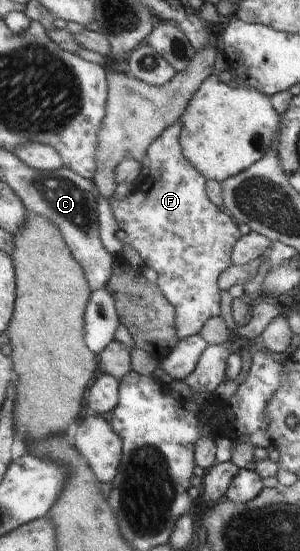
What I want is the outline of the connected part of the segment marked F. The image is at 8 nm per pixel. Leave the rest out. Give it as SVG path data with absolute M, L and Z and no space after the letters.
M182 118L179 122L171 125L169 128L161 134L161 136L153 142L153 144L149 148L149 152L146 153L145 162L146 169L144 169L141 178L135 182L134 189L132 192L125 196L124 198L113 197L114 194L109 198L109 203L111 210L114 214L114 218L117 221L117 224L120 230L125 235L122 240L124 242L128 242L139 252L139 256L143 258L145 266L151 266L155 272L157 272L157 283L156 285L161 289L161 292L164 294L164 297L176 308L176 335L179 340L193 336L199 335L200 330L203 328L203 325L209 318L219 315L219 304L221 304L221 298L219 298L219 294L221 294L221 290L217 288L217 278L221 276L223 272L225 272L225 268L229 266L229 262L231 262L231 248L233 248L233 244L237 244L239 240L239 230L237 230L237 226L235 226L235 222L233 222L232 216L227 216L225 212L221 212L217 205L214 202L211 202L209 195L206 193L206 178L187 160L186 155L182 150L181 143L181 130L183 130L183 122Z

